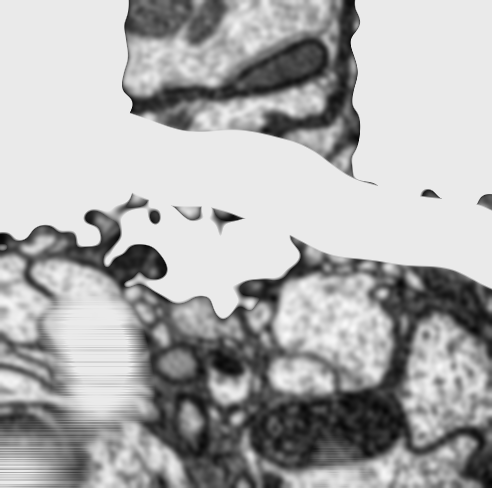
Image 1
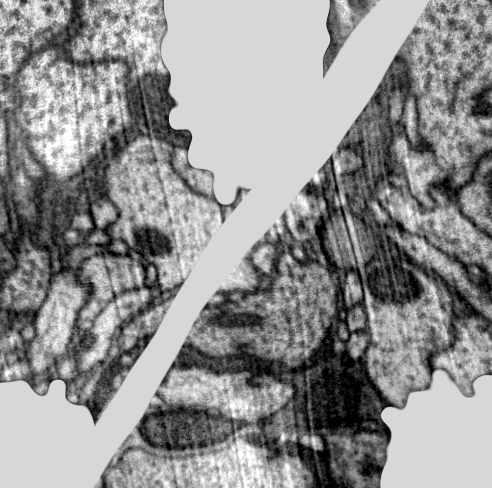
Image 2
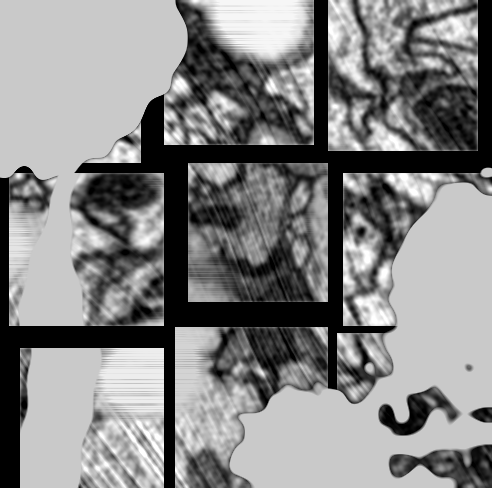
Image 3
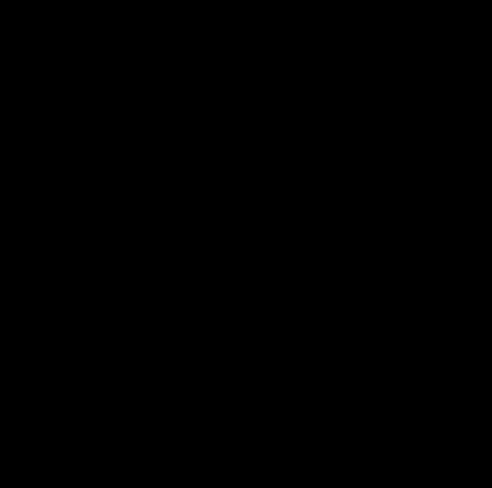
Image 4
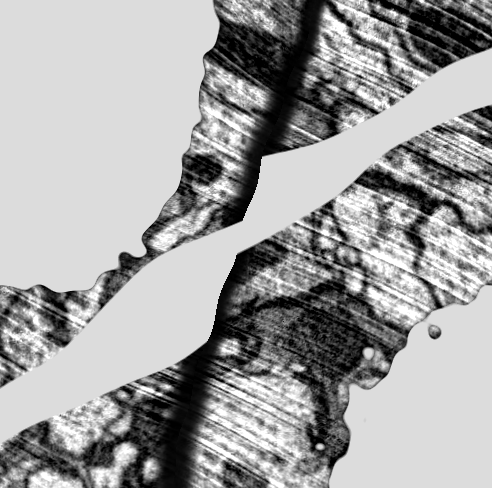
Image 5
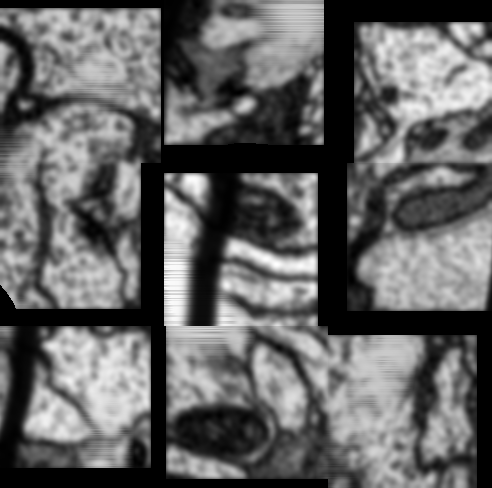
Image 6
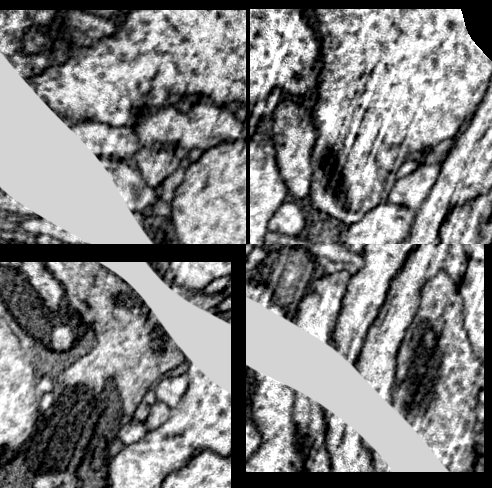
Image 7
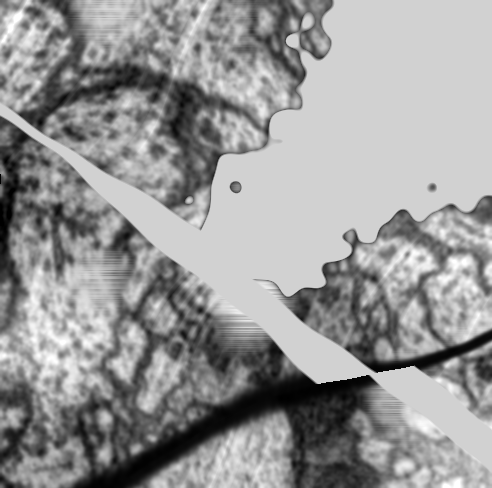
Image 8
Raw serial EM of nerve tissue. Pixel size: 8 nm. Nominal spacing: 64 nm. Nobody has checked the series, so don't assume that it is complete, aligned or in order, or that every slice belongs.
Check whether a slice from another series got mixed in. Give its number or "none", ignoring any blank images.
none

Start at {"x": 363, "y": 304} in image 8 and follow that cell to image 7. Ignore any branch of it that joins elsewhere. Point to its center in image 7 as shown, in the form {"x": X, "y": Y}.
{"x": 169, "y": 391}

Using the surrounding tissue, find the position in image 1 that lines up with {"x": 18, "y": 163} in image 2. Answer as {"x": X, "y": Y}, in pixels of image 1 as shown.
{"x": 469, "y": 296}

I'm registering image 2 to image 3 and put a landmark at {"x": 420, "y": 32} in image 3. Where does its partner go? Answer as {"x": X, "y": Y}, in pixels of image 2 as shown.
{"x": 479, "y": 96}

